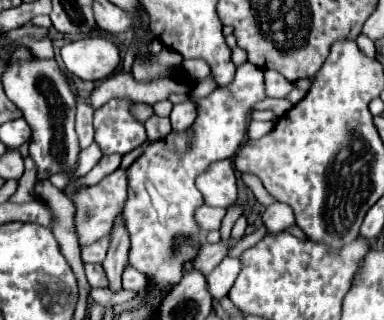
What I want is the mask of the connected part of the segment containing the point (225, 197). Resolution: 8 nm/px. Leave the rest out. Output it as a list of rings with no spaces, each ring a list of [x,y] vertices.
[[[224,159],[212,163],[196,179],[196,187],[204,195],[206,205],[228,209],[236,201],[236,177],[232,169],[232,161]]]

